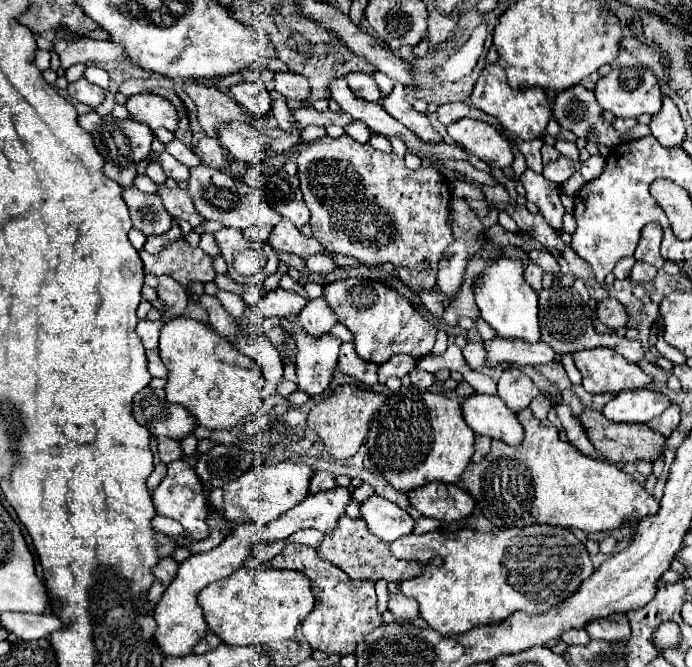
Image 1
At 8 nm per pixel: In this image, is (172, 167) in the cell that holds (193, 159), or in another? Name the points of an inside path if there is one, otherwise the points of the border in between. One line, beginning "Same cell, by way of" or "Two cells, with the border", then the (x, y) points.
Two cells, with the border (166, 151), (170, 153), (170, 155), (173, 155), (176, 159), (178, 159), (180, 163), (183, 163), (186, 167), (190, 168)

